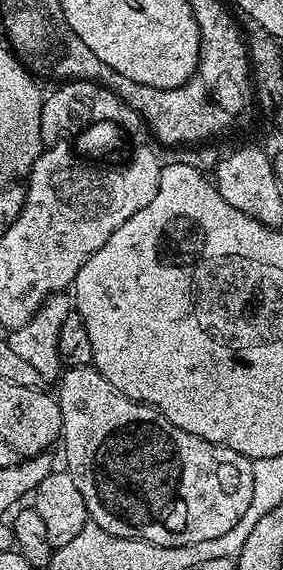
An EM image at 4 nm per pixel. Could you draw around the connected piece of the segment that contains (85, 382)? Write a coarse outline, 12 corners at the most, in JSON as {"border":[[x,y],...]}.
{"border":[[95,366],[59,376],[91,522],[185,547],[232,533],[251,459]]}

